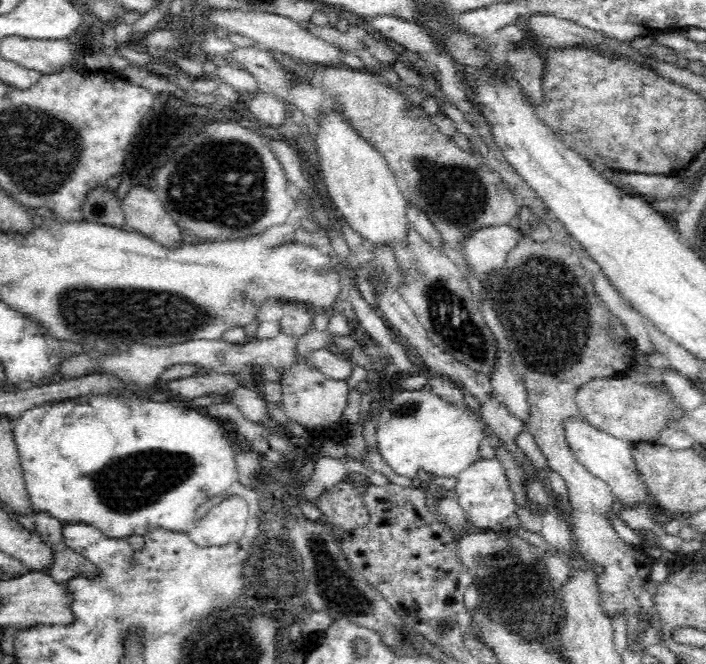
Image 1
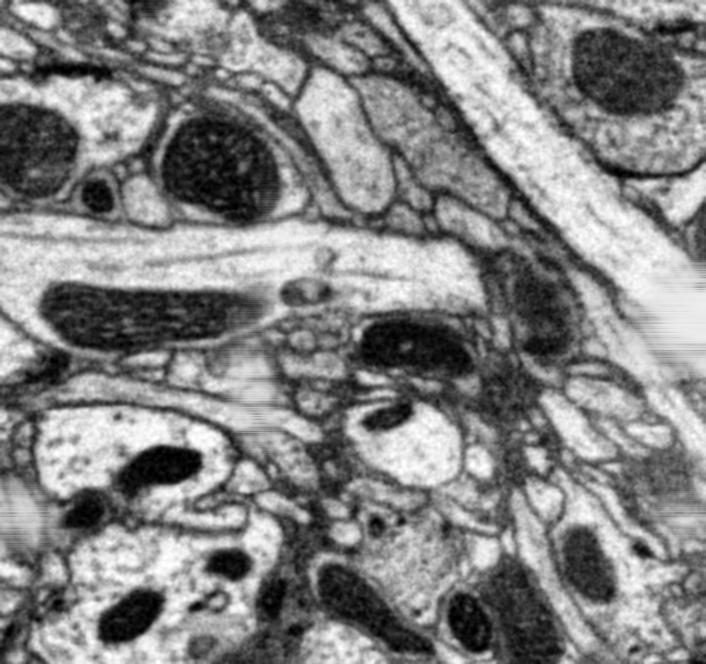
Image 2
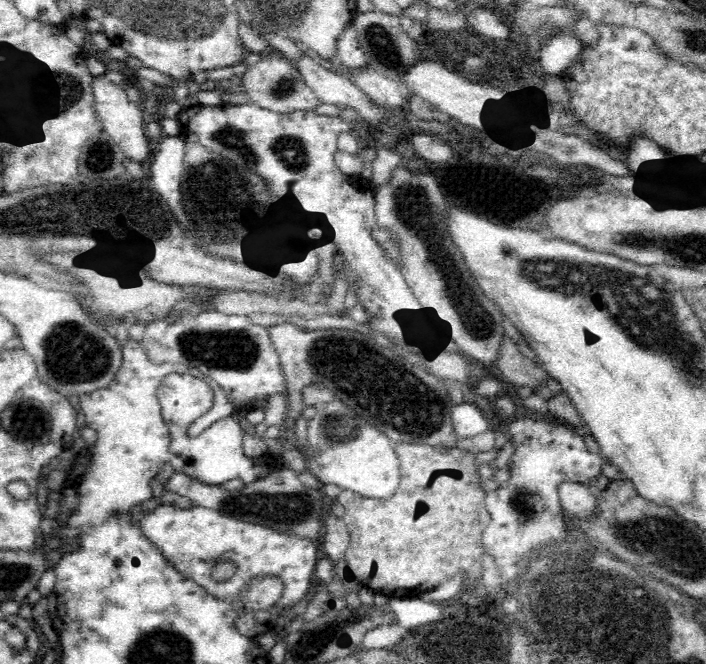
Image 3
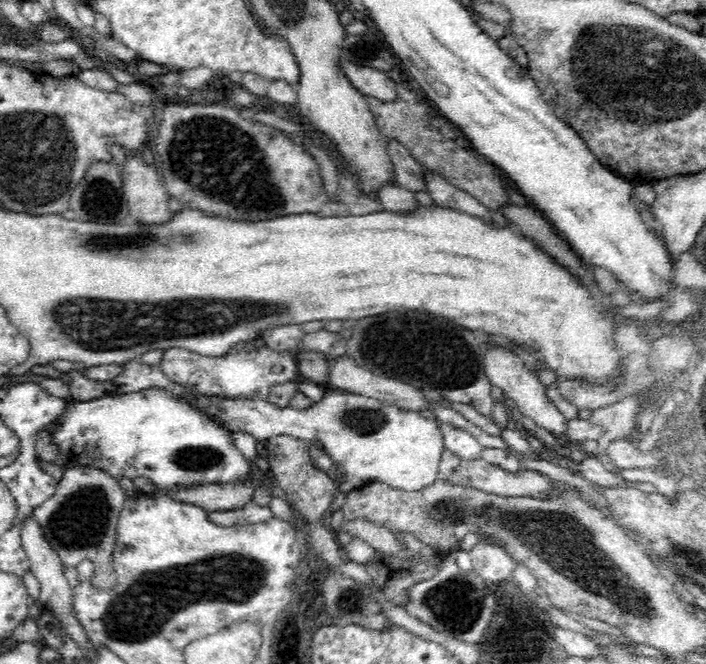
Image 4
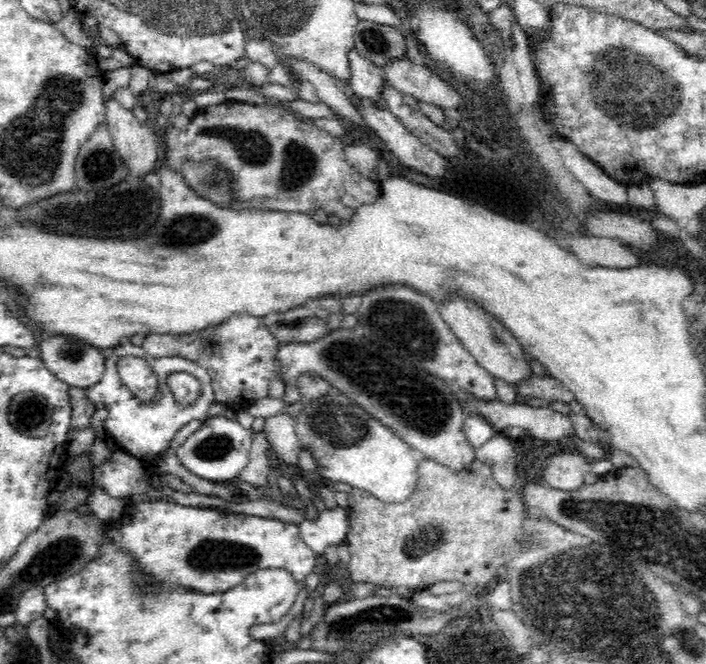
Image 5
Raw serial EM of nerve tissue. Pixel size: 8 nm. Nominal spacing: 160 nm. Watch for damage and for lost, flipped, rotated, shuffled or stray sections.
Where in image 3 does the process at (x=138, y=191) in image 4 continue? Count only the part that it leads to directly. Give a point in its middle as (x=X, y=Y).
(x=120, y=118)

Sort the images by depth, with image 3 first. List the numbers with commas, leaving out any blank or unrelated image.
3, 5, 4, 2, 1

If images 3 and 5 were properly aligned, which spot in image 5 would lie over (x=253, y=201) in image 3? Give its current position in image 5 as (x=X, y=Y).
(x=251, y=195)

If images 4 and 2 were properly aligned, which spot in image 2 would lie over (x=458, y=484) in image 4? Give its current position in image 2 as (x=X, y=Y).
(x=467, y=491)

